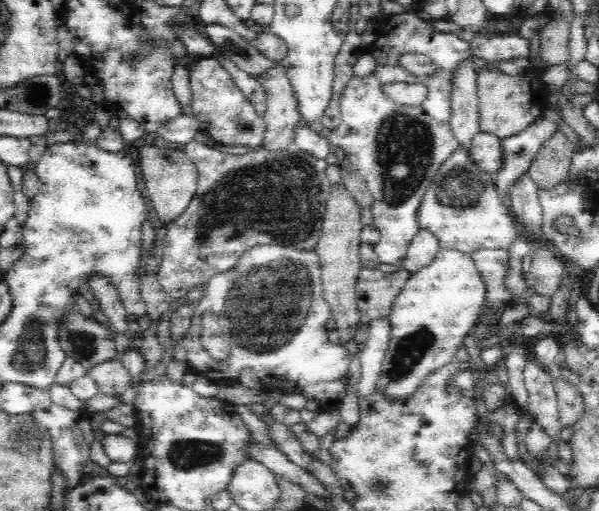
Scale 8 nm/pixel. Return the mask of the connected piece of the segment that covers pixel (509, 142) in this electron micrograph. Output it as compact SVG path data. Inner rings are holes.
M543 117L523 132L502 139L504 166L497 174L492 175L492 181L496 184L501 196L508 193L508 188L513 184L513 180L519 176L519 172L528 170L529 164L536 157L543 143L557 131L557 126Z

